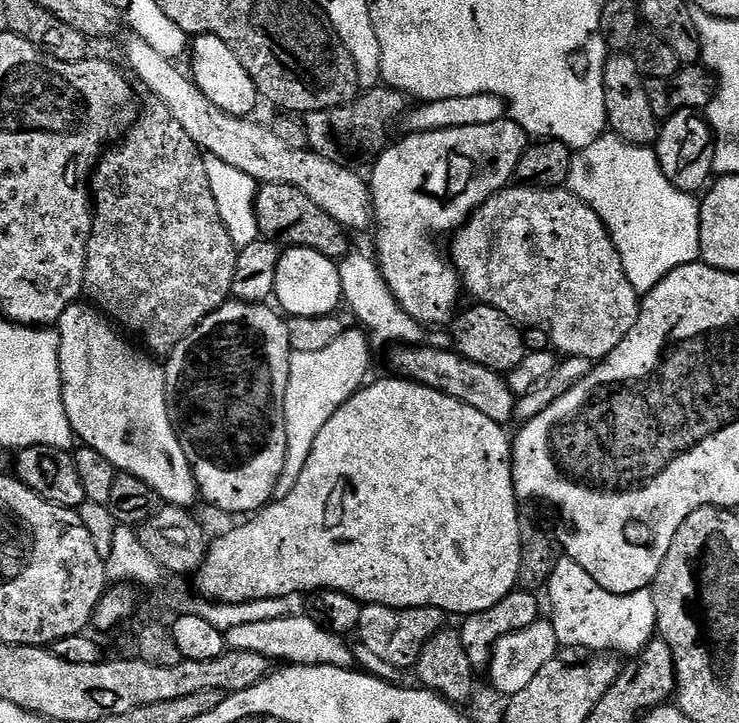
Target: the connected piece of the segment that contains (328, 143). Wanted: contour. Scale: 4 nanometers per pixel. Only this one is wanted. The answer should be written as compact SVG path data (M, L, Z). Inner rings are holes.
M377 86L367 89L363 94L356 97L350 103L344 105L343 108L331 108L330 110L322 110L321 112L310 112L303 117L302 123L307 136L307 147L313 152L317 152L322 158L326 158L335 164L343 164L345 166L360 166L356 164L367 165L369 162L375 161L376 157L388 147L392 132L392 127L401 123L402 117L409 111L410 100L403 92L399 92L397 88L387 86Z

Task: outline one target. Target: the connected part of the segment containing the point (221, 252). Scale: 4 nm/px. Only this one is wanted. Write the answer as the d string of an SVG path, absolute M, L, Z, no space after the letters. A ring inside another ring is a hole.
M152 102L152 105L133 122L132 129L124 136L124 141L116 149L114 148L101 155L90 177L90 192L94 197L94 207L92 209L92 233L88 239L88 249L86 250L84 292L87 299L99 311L103 312L109 321L115 322L125 333L133 332L145 344L143 347L149 353L164 358L174 350L174 346L178 346L178 342L182 342L182 338L186 338L186 334L190 334L190 330L194 330L194 326L201 324L210 314L214 314L214 310L218 310L223 304L228 303L232 296L234 266L238 249L234 246L234 242L222 222L222 214L218 214L218 202L214 202L214 190L210 190L210 178L206 178L204 156L190 138L190 134L186 134L186 130L182 130L178 118L174 118L170 114L166 105Z

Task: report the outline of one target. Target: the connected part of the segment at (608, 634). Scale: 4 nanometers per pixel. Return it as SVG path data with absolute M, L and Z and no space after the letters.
M561 558L558 561L554 566L554 574L548 579L547 592L548 604L552 607L550 623L554 626L558 642L565 648L587 648L592 654L619 654L621 657L631 658L657 635L651 591L614 594L610 590L602 590L602 586L598 586L598 582L594 582L594 578L590 578L590 574L586 574L586 570L582 570L582 566L578 566L578 562L573 560Z

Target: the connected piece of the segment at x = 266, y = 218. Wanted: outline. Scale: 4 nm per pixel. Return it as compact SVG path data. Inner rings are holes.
M260 184L256 189L256 217L258 230L265 240L293 248L318 250L318 254L334 261L339 261L349 251L345 228L334 222L322 206L310 202L302 190L289 184Z

